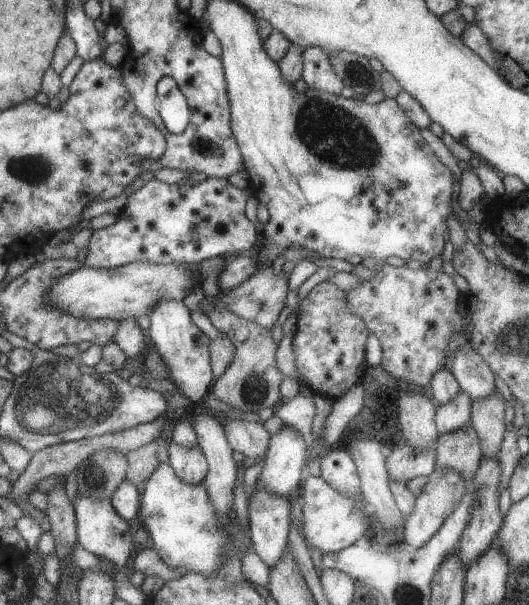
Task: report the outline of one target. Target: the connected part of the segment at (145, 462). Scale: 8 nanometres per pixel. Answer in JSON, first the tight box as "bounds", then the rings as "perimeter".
{"bounds":[125,438,161,488],"perimeter":[[[161,438],[153,439],[135,450],[126,452],[125,456],[128,462],[126,479],[136,487],[140,488],[159,464],[156,446],[157,441],[160,440]]]}

